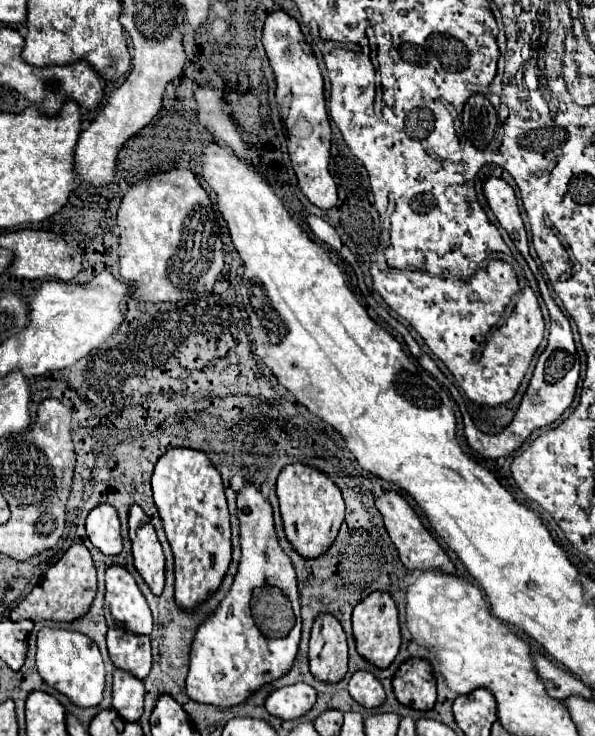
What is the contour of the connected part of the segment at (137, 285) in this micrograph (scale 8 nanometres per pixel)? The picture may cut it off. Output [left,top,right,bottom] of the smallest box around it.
[118,169,224,301]

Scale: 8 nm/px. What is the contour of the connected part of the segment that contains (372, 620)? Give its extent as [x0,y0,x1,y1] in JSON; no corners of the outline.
[352,593,402,669]

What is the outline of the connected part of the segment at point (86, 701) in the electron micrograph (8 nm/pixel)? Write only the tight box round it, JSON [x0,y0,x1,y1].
[36,627,104,707]

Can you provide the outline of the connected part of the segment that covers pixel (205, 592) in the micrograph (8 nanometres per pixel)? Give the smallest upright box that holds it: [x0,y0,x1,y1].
[152,447,230,609]

